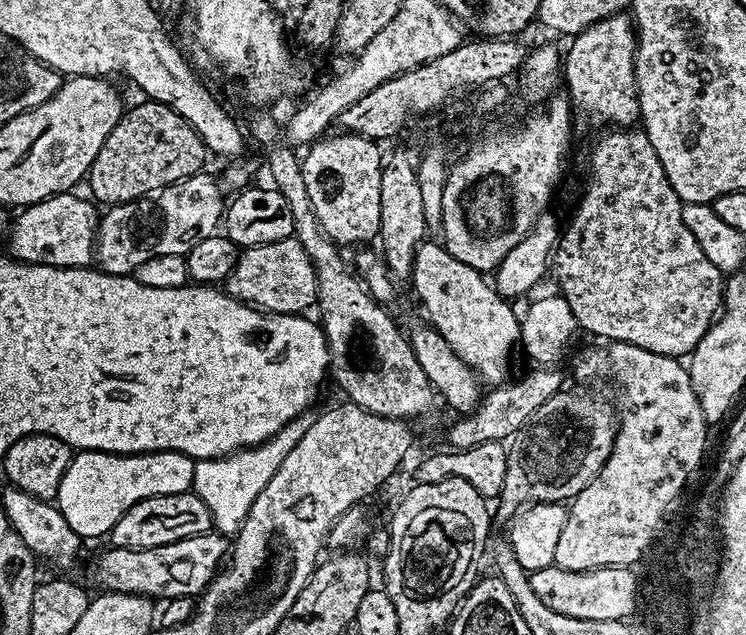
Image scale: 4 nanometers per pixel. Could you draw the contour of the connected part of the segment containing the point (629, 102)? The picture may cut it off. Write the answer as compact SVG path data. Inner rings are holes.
M617 14L594 22L588 28L571 37L572 45L562 56L562 80L568 83L567 99L574 109L588 124L608 124L604 126L632 126L640 119L640 103L636 97L636 78L634 61L636 59L636 37L634 21L631 15Z

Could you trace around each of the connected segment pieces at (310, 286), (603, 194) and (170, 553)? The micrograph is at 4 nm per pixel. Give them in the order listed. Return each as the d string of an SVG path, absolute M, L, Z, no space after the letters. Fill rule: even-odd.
M295 238L243 249L226 281L228 295L265 312L307 313L307 308L317 303L316 290L316 268L310 254Z
M608 130L604 137L596 144L592 152L592 161L588 164L588 185L580 196L580 205L572 216L568 228L563 229L554 253L554 272L560 279L559 291L570 302L570 310L574 310L574 318L581 329L601 336L601 341L626 342L634 346L642 346L642 350L650 350L654 354L687 357L698 346L698 342L712 327L719 317L724 302L724 285L726 276L720 272L718 266L707 258L705 248L699 244L698 238L691 233L683 222L684 204L678 198L674 186L666 178L666 170L662 170L662 162L658 162L658 154L654 154L654 146L650 146L648 136L643 130Z
M205 534L182 538L166 546L146 550L126 550L109 547L92 564L88 576L105 592L128 592L131 596L147 596L160 602L174 598L199 597L208 583L221 571L230 552L230 540L223 534Z

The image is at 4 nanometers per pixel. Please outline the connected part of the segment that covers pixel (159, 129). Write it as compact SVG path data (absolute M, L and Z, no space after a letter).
M151 98L145 101L145 104L136 104L129 112L127 109L121 115L114 130L110 130L106 142L102 142L102 150L98 150L94 162L88 167L86 185L88 184L89 190L92 191L91 199L101 205L104 203L104 206L111 206L125 204L131 200L142 200L151 197L166 186L176 184L179 180L185 180L205 171L204 159L209 159L210 153L205 148L200 135L167 104L159 104Z

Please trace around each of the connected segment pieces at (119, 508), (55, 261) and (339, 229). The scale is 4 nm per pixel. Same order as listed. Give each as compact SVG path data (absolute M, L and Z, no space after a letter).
M80 450L73 455L70 466L62 478L58 494L54 501L57 508L66 518L66 522L81 538L88 536L107 537L112 528L138 502L155 496L166 494L182 494L192 488L196 461L184 452L133 452L121 454L118 452L90 452Z
M75 191L60 192L15 213L7 248L13 260L55 268L86 268L93 263L98 229L97 205L91 199L83 200L76 195Z
M339 135L321 138L305 151L308 153L302 156L300 165L302 178L306 182L306 194L310 194L310 206L314 206L320 228L329 240L340 246L364 246L367 240L375 241L380 234L384 170L381 145L361 136Z

